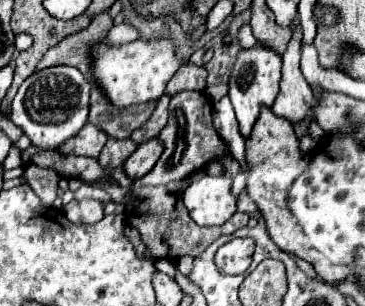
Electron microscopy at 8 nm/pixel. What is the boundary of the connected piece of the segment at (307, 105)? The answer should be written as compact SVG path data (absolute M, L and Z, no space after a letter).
M296 26L282 54L284 62L282 62L280 92L272 104L272 112L276 116L288 118L290 122L306 118L312 108L312 90L300 72L300 54L302 54L302 26Z

